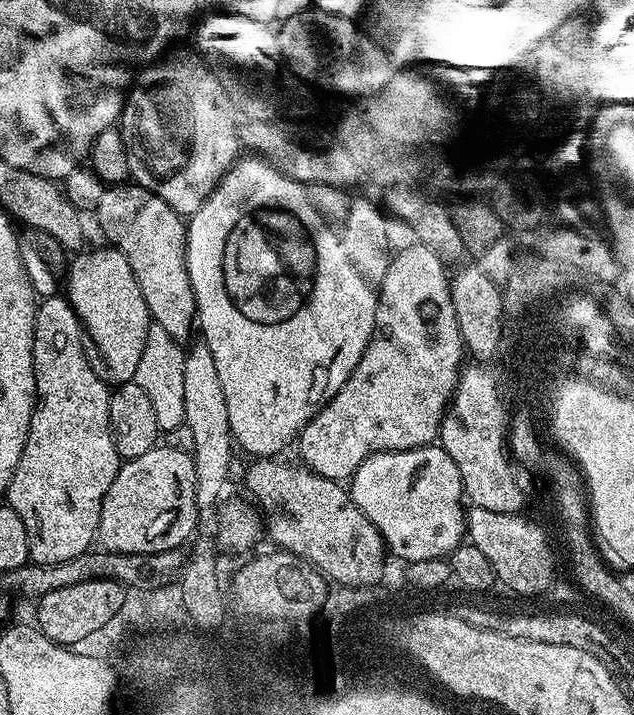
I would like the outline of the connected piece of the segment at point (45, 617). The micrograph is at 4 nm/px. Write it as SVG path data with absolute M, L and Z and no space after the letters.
M91 580L78 582L78 586L62 586L62 590L50 590L39 597L36 608L35 627L55 644L70 644L81 641L103 625L122 607L126 589L116 580Z

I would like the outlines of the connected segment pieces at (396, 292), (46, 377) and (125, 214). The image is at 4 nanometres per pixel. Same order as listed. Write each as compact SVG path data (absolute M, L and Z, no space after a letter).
M417 242L411 243L411 245L410 248L404 249L398 256L393 255L388 261L388 269L376 293L374 330L358 366L350 374L350 378L346 378L342 390L338 390L338 394L334 394L334 398L330 398L330 402L325 404L319 414L300 431L298 445L300 444L300 456L305 460L301 461L322 478L330 478L341 482L347 481L358 470L358 466L362 466L362 462L376 452L397 452L398 450L410 450L411 448L427 448L440 435L440 423L444 420L444 413L448 411L448 405L456 390L456 383L460 381L466 349L458 326L458 318L454 314L450 276L447 271L444 273L446 264L426 246Z
M60 294L43 297L36 305L34 378L36 409L30 418L28 437L22 446L18 466L10 478L6 504L14 510L14 514L18 514L18 518L22 518L22 526L26 526L31 563L45 565L70 562L70 558L78 558L78 554L93 547L100 531L100 515L106 490L110 490L110 482L114 482L122 461L116 452L110 430L109 385L103 384L98 374L94 374L88 361L80 320L68 299Z
M125 182L105 187L94 219L100 223L100 232L108 239L105 241L130 262L130 270L134 270L134 278L138 278L138 290L142 290L142 298L146 298L151 323L162 326L170 338L186 341L194 332L197 319L194 290L186 270L188 230L185 217L166 206L158 194L138 183Z

